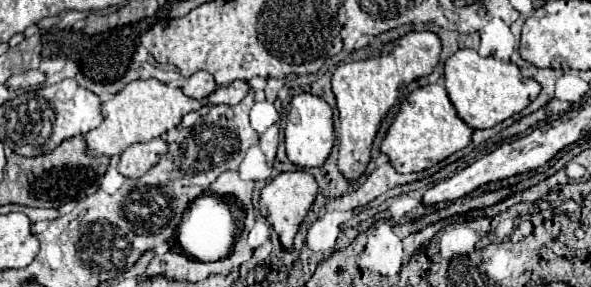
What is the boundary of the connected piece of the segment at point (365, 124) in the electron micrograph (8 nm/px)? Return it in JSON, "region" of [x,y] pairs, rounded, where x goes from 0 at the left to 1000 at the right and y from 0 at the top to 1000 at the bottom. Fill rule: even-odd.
{"region":[[[689,111],[685,125],[648,153],[641,195],[628,195],[618,209],[601,209],[570,230],[563,251],[563,328],[570,341],[574,376],[574,592],[587,627],[604,627],[624,557],[628,557],[628,502],[641,453],[651,397],[668,369],[679,314],[712,272],[726,265],[743,216],[746,188],[746,132],[736,111]]]}

